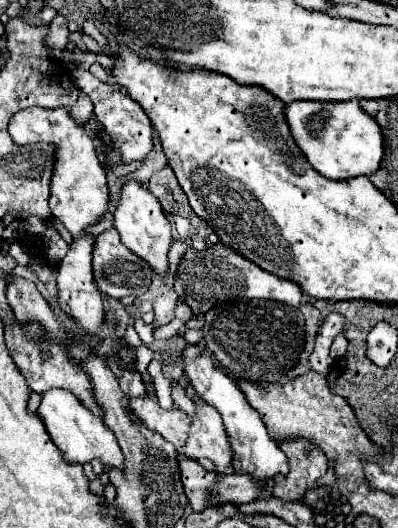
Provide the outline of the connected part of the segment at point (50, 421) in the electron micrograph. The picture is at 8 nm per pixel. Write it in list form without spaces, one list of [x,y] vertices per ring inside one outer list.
[[[59,388],[45,392],[37,412],[43,418],[51,440],[55,442],[55,446],[59,448],[59,452],[67,464],[83,466],[87,462],[99,460],[101,464],[105,464],[109,468],[123,470],[123,454],[121,454],[115,434],[101,422],[101,418],[93,416],[93,412],[89,412],[89,408],[85,408],[71,392],[65,392]]]

